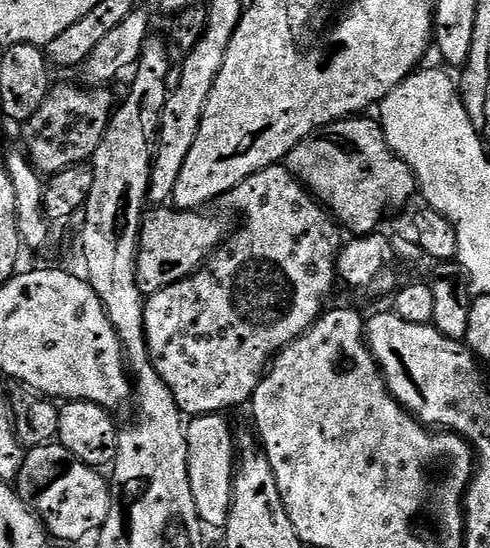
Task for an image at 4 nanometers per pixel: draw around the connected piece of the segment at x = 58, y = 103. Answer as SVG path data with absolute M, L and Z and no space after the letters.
M55 83L40 102L40 110L21 125L24 151L40 174L53 174L77 164L93 161L116 107L106 86L81 86Z

